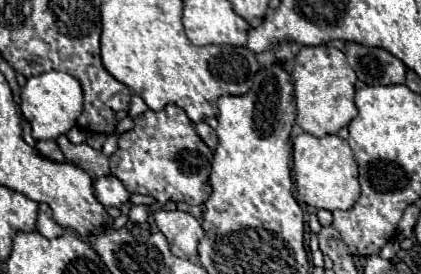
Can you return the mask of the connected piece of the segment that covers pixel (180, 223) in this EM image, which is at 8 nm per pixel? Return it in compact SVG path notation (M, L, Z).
M156 209L152 215L154 215L154 223L166 235L170 249L176 257L196 255L196 245L204 235L198 219L194 219L190 213L178 211L178 209L176 211Z

